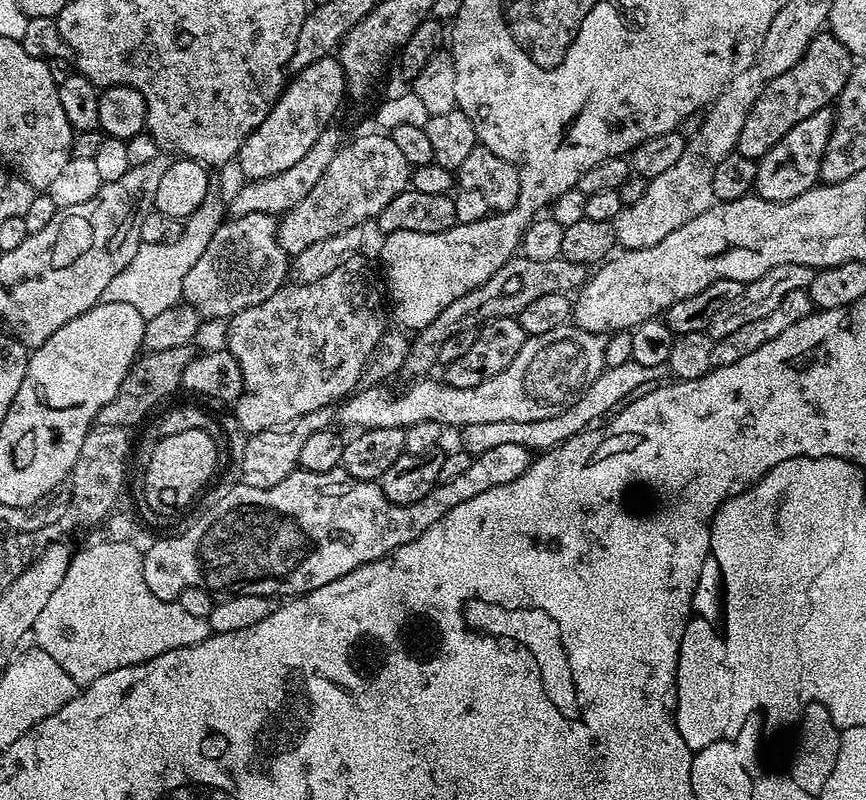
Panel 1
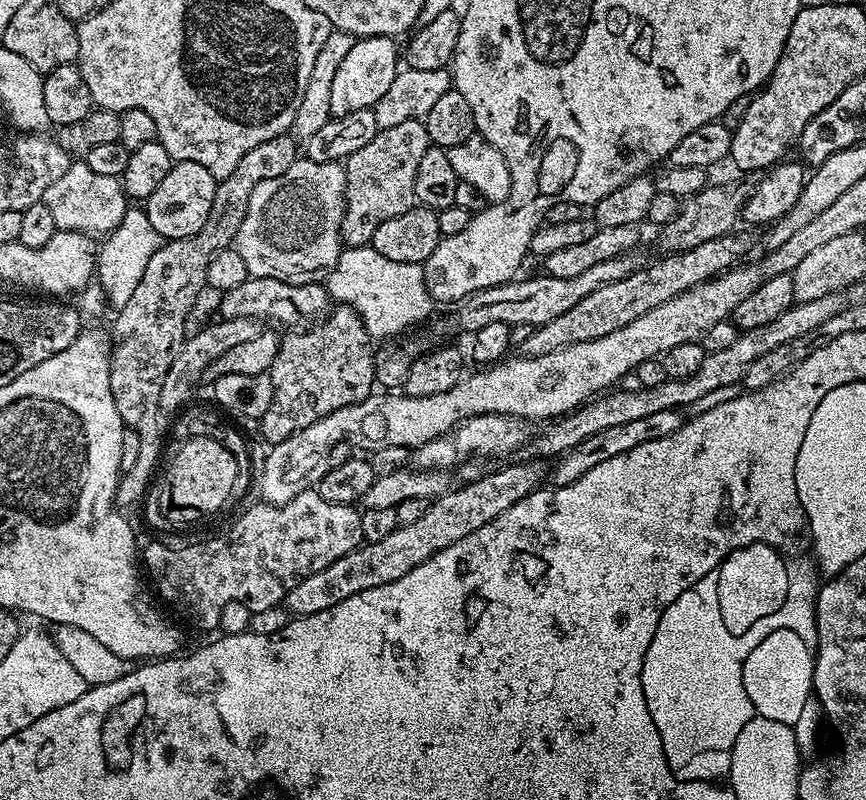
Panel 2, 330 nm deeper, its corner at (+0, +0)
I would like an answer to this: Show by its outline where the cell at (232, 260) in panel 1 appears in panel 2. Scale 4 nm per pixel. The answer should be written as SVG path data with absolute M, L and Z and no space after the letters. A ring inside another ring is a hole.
M297 158L286 174L258 182L234 241L236 252L246 262L248 275L278 278L287 284L326 281L342 251L340 231L345 194L346 174L340 162Z

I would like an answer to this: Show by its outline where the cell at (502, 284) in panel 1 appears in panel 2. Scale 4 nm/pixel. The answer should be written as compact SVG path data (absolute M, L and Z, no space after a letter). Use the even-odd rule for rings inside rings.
M751 179L728 180L725 184L709 183L698 194L687 197L684 204L676 212L673 220L668 220L660 228L660 252L667 254L691 250L702 242L713 241L714 238L722 238L731 233L741 219L744 204L752 193L754 184ZM749 180L749 181L748 181Z

